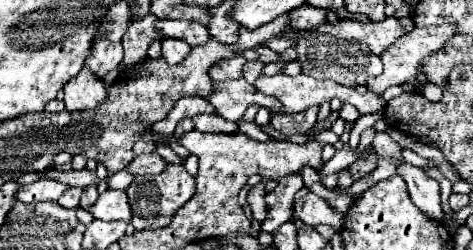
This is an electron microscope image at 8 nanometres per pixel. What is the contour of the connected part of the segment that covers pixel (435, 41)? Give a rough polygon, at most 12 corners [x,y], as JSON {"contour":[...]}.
{"contour":[[455,24],[413,28],[383,54],[383,74],[367,88],[383,94],[413,82],[421,62],[439,52]]}

